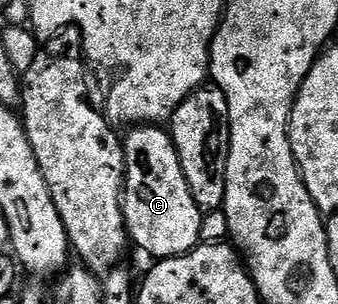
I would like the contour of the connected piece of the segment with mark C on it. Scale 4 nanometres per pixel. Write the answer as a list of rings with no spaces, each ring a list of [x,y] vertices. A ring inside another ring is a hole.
[[[135,125],[130,128],[131,131],[122,140],[123,156],[127,162],[127,177],[125,186],[123,188],[123,220],[127,223],[127,234],[130,242],[135,243],[147,255],[152,255],[152,260],[158,261],[160,259],[172,259],[178,255],[187,255],[190,251],[194,251],[196,247],[200,246],[199,234],[201,233],[201,221],[203,220],[204,212],[199,210],[197,201],[193,201],[193,193],[189,193],[189,181],[185,181],[185,173],[181,169],[181,161],[177,157],[177,149],[175,143],[171,139],[170,134],[162,126],[159,125]]]

